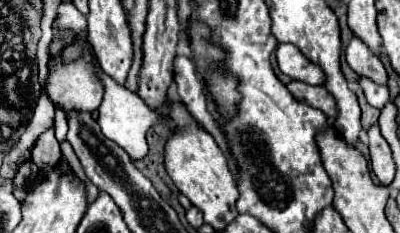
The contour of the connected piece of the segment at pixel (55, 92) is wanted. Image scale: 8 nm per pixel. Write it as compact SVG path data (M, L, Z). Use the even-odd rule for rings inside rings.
M58 35L50 43L50 55L58 57L58 67L48 77L48 97L54 105L62 107L62 111L78 109L78 111L94 111L102 101L102 85L98 83L92 67L92 59L84 45L84 55L80 61L62 65L60 53L66 45L62 43L62 35Z

